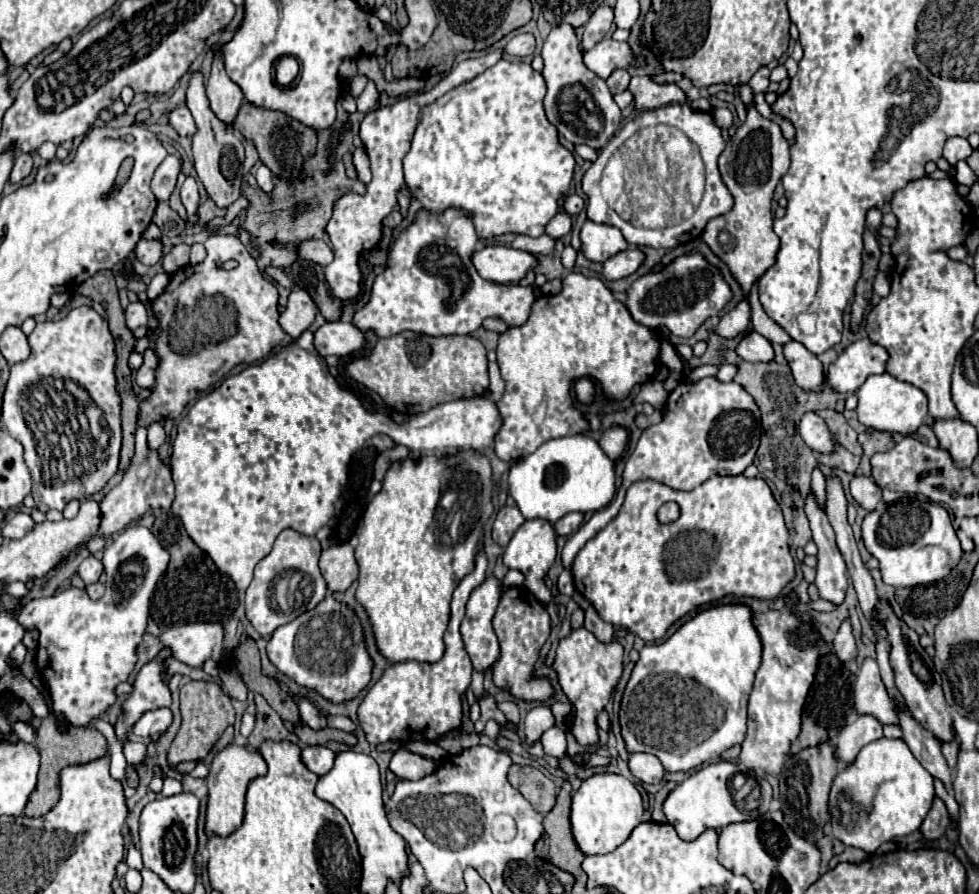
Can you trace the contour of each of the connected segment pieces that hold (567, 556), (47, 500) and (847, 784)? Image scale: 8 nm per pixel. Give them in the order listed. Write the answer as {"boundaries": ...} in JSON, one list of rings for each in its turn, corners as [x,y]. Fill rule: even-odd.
{"boundaries":[[[[703,378],[697,384],[681,382],[667,398],[667,412],[655,426],[643,430],[637,448],[629,456],[623,470],[623,484],[617,490],[611,504],[591,516],[573,536],[569,536],[563,548],[563,566],[569,570],[575,554],[597,536],[619,512],[625,490],[639,480],[655,480],[673,490],[691,492],[703,484],[709,476],[737,476],[755,458],[761,438],[761,416],[753,398],[735,382],[717,382],[715,378]]],[[[79,306],[79,308],[73,308],[69,310],[69,314],[61,320],[47,320],[47,322],[39,322],[35,326],[35,330],[31,332],[29,336],[29,346],[31,346],[31,356],[29,360],[21,362],[21,364],[15,364],[11,366],[11,374],[9,374],[9,380],[7,380],[7,388],[5,388],[5,394],[3,394],[3,426],[9,430],[9,434],[19,440],[25,448],[25,462],[31,470],[31,480],[33,480],[33,490],[31,490],[31,496],[35,498],[35,504],[37,504],[37,510],[41,512],[49,512],[49,510],[59,510],[63,512],[63,508],[71,502],[71,500],[87,500],[87,496],[95,496],[103,490],[103,486],[111,480],[111,476],[117,472],[117,464],[119,464],[119,450],[121,450],[121,400],[119,400],[119,392],[115,388],[115,362],[117,362],[117,356],[115,356],[115,340],[107,328],[107,320],[101,318],[91,306]],[[45,378],[69,378],[69,380],[75,380],[77,384],[41,384],[41,380]]],[[[879,738],[859,750],[859,756],[837,772],[829,792],[833,836],[845,846],[873,854],[881,844],[915,832],[935,798],[933,776],[915,760],[901,738]]]]}

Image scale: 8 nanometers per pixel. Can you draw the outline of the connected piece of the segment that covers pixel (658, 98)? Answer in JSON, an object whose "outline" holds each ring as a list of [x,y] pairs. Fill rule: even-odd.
{"outline":[[[633,76],[629,90],[635,96],[635,110],[651,110],[669,102],[687,102],[687,94],[679,86],[661,86],[647,76]]]}

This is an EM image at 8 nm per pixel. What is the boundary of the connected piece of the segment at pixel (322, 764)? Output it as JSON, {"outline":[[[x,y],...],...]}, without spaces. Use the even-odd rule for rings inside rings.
{"outline":[[[307,746],[301,752],[301,758],[307,768],[319,776],[325,776],[335,764],[335,752],[327,746]]]}

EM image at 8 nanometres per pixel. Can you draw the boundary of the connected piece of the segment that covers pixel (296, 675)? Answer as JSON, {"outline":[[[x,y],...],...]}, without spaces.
{"outline":[[[327,594],[313,610],[299,614],[285,626],[279,626],[267,642],[269,660],[295,684],[317,692],[331,704],[353,700],[373,674],[373,658],[367,652],[365,632],[359,616],[347,604]]]}

